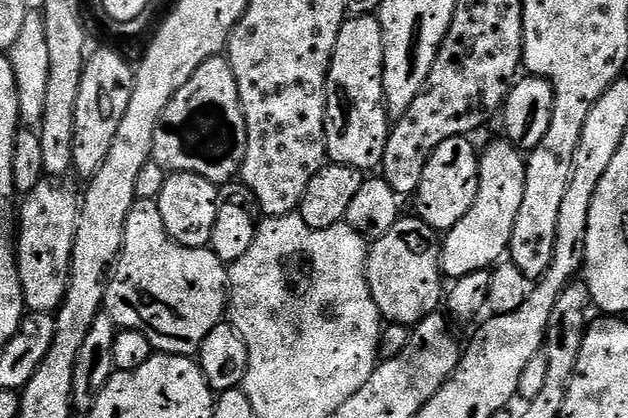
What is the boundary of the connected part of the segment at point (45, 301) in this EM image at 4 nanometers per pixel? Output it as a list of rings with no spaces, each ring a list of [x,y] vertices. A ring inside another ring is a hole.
[[[58,182],[37,184],[25,193],[16,220],[16,255],[18,273],[26,307],[32,312],[53,313],[66,299],[66,287],[70,281],[70,259],[74,249],[74,235],[78,225],[80,200]]]

